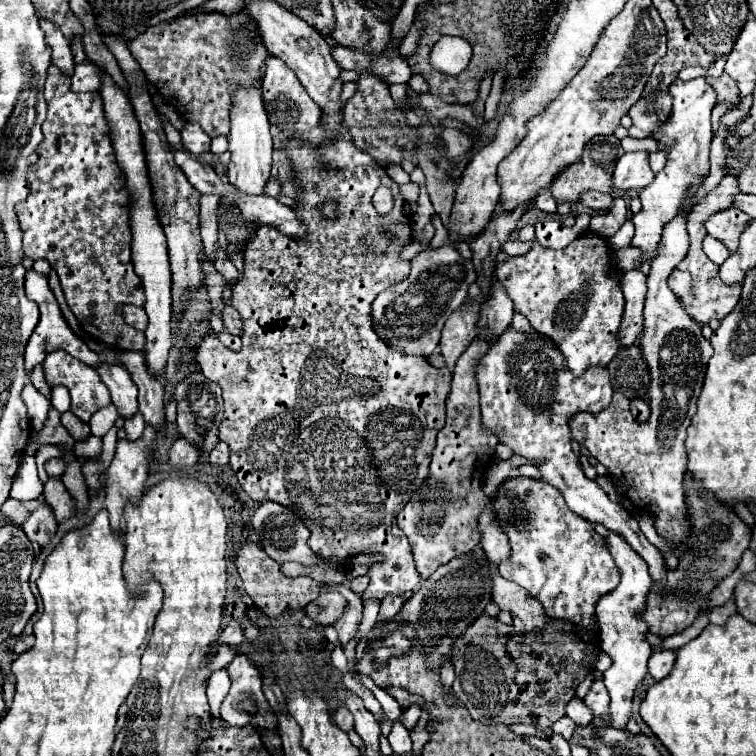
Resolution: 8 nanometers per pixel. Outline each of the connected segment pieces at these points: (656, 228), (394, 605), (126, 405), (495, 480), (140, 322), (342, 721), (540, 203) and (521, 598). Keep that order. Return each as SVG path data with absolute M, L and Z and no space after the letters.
M704 76L682 82L680 78L670 84L670 92L674 96L674 106L668 122L658 128L652 138L656 138L660 144L664 144L664 152L668 154L668 162L662 172L654 176L654 180L640 192L642 210L632 216L632 222L636 226L636 234L632 238L632 246L638 246L644 250L644 260L650 260L656 254L656 244L662 236L662 226L672 220L672 216L680 210L680 200L684 198L684 188L688 184L696 182L698 176L706 176L710 170L708 164L708 152L710 152L710 140L712 140L712 122L710 114L716 104L716 90L706 82Z
M409 592L403 596L387 596L384 598L380 606L380 611L377 618L378 622L388 622L392 620L392 618L394 618L394 616L399 613L405 601L412 594L413 592Z
M100 362L96 366L100 380L108 386L112 394L112 404L116 404L118 414L128 418L138 410L136 384L128 376L128 370L118 362Z
M514 454L510 460L497 461L496 465L489 471L486 482L483 485L483 491L488 497L492 497L496 493L496 488L506 479L517 476L517 467L529 464L536 465L534 460L525 459L522 456Z
M124 304L124 306L118 306L118 310L122 312L122 318L126 320L128 326L136 328L136 330L144 330L146 324L148 324L148 318L146 318L146 312L138 306L132 306L132 304Z
M338 706L338 708L334 710L334 716L332 716L332 718L334 718L336 724L340 726L340 730L344 730L344 732L354 730L354 718L352 718L352 714L348 712L348 708Z
M544 190L536 196L536 208L540 208L542 212L548 212L548 214L554 214L556 212L556 200L552 198L552 192L550 190Z
M492 572L492 602L512 614L514 628L518 632L530 632L532 628L542 630L546 626L546 612L534 596L528 596L524 588L508 582L498 572Z

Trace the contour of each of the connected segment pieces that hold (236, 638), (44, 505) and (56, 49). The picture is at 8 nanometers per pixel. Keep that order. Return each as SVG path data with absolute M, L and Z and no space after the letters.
M234 618L220 634L220 644L226 644L226 646L234 646L234 644L240 644L244 640L244 628L242 628L242 620Z
M40 500L40 506L30 512L26 522L22 524L22 530L38 546L46 546L52 540L56 532L56 518L46 500Z
M40 18L38 22L40 22L40 28L46 34L48 46L52 48L52 64L56 68L60 68L64 74L72 76L72 72L74 72L74 58L72 58L72 50L70 50L70 44L68 44L66 36L50 20Z

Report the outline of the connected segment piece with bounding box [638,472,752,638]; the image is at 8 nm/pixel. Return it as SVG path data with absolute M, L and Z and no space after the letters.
M686 472L684 490L688 508L686 520L690 526L690 536L684 542L686 548L682 544L668 544L670 552L678 558L678 568L666 568L666 586L658 582L652 584L646 596L646 610L638 614L638 618L648 624L648 630L660 638L680 634L684 628L694 624L702 608L708 606L716 584L736 570L742 552L752 540L752 528L732 508L728 508L728 504L714 496L704 496L702 480L694 478L690 472Z

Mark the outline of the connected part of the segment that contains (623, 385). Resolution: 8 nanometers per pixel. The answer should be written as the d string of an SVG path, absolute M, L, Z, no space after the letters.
M638 342L620 348L620 352L610 360L606 370L610 374L612 388L620 388L620 392L628 400L644 398L648 402L650 368L642 356L642 348Z

